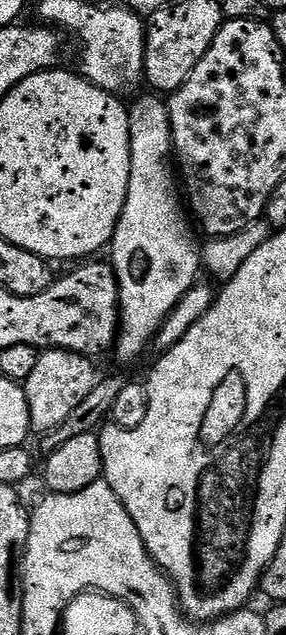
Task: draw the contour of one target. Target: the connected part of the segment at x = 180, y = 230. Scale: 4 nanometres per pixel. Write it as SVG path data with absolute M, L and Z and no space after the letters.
M149 94L140 96L128 107L128 197L112 240L112 266L118 279L118 334L112 351L122 363L134 363L146 350L151 350L168 313L172 313L184 293L199 282L202 267L200 243L194 240L195 228L188 218L172 162L174 142L170 109L163 100L162 103L158 100L161 98L157 94Z

